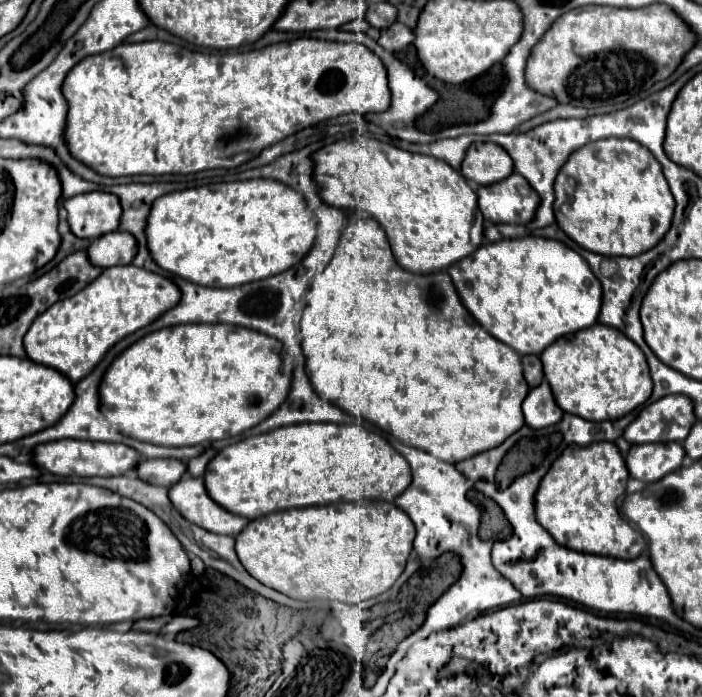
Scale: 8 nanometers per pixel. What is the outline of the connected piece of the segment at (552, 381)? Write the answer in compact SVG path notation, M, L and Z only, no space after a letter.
M595 323L577 333L559 337L541 353L541 361L543 361L545 381L551 385L557 405L565 413L573 413L589 421L619 419L625 413L639 407L641 403L645 403L651 395L651 377L649 377L649 367L647 367L643 351L629 337L619 333L619 329L613 329L609 325Z

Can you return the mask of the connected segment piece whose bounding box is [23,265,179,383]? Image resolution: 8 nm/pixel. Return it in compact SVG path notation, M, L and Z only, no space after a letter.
M135 265L103 269L85 289L57 301L31 323L23 341L27 357L57 369L69 377L71 383L81 381L103 359L111 345L155 321L155 317L171 309L175 301L179 301L179 287L163 275L143 271Z

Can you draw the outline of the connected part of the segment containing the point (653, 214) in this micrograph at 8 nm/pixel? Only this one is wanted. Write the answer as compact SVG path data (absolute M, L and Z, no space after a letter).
M601 139L573 151L555 179L555 219L577 245L603 257L635 257L655 247L673 219L673 195L655 157L631 139Z

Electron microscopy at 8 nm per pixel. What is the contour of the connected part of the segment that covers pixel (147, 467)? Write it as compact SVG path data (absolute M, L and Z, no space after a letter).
M141 459L135 465L135 475L151 485L171 487L185 475L185 463L175 459Z

